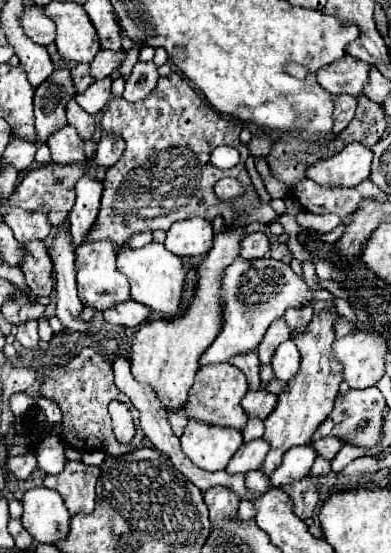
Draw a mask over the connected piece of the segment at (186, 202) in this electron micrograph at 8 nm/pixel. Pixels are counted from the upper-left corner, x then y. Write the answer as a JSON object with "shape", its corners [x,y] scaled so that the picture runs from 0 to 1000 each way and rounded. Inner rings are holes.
{"shape":[[[440,130],[435,137],[409,141],[399,163],[358,184],[338,188],[317,177],[286,177],[276,192],[261,199],[256,228],[261,242],[312,246],[322,268],[312,286],[271,307],[271,318],[261,325],[261,380],[251,387],[240,412],[230,416],[225,434],[281,430],[312,445],[327,441],[343,423],[373,416],[430,416],[445,401],[496,391],[517,391],[537,401],[568,391],[573,401],[593,409],[655,398],[670,405],[696,405],[711,398],[701,394],[706,383],[696,380],[696,373],[655,351],[629,300],[609,297],[588,304],[588,311],[573,311],[537,297],[537,271],[563,260],[609,268],[614,289],[629,293],[639,275],[609,253],[609,235],[619,239],[619,224],[558,206],[481,152],[481,145],[465,134]],[[619,307],[624,340],[639,340],[639,351],[624,351],[624,362],[604,373],[558,365],[542,344],[547,333],[578,315],[609,322]]]}

